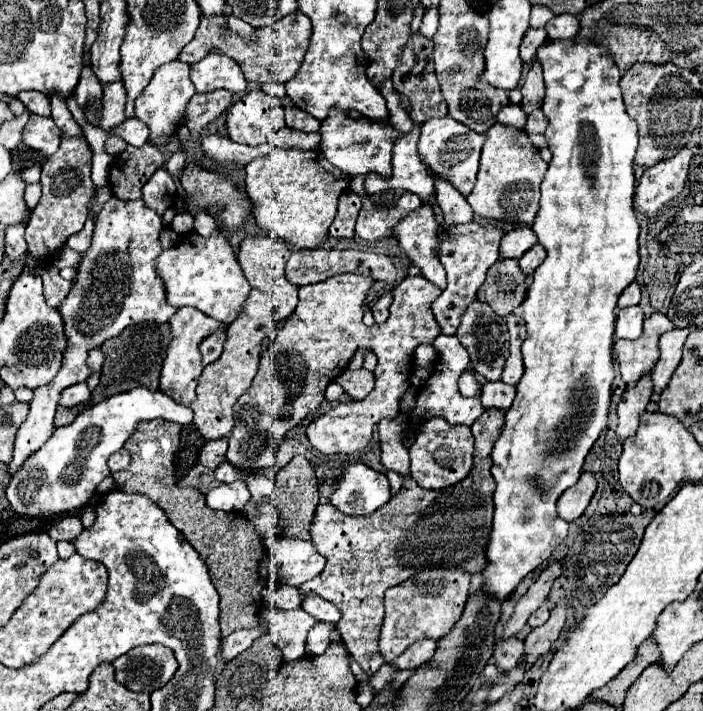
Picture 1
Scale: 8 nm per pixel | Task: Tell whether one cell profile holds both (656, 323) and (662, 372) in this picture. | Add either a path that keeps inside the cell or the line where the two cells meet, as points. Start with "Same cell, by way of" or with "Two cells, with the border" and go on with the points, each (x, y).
Two cells, with the border (651, 373), (652, 369), (654, 369), (659, 359), (660, 337), (664, 333), (667, 333), (668, 331), (671, 331), (675, 328)

